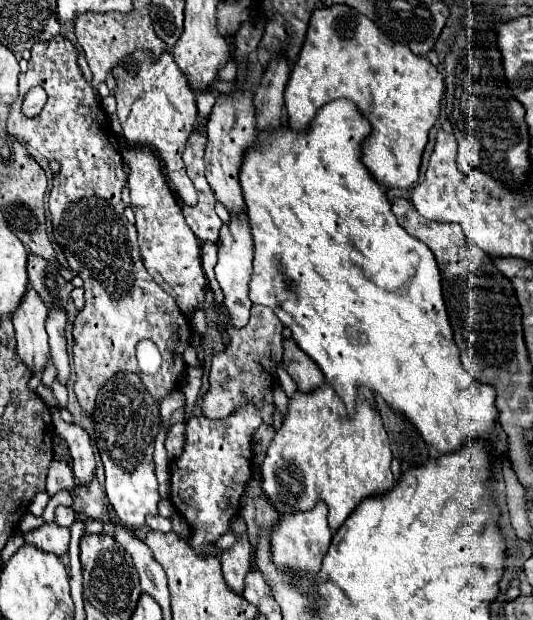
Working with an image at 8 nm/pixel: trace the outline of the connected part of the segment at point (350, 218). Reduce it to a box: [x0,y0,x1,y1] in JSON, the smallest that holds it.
[239,99,499,455]

